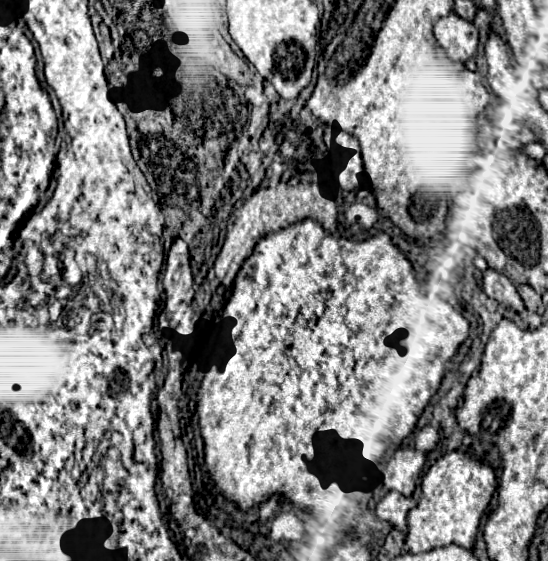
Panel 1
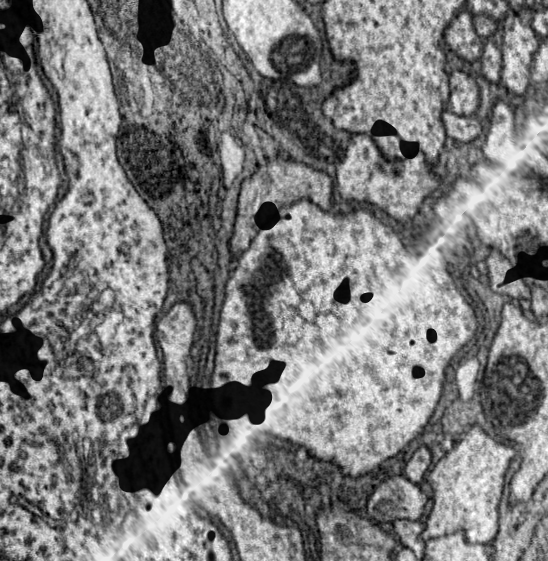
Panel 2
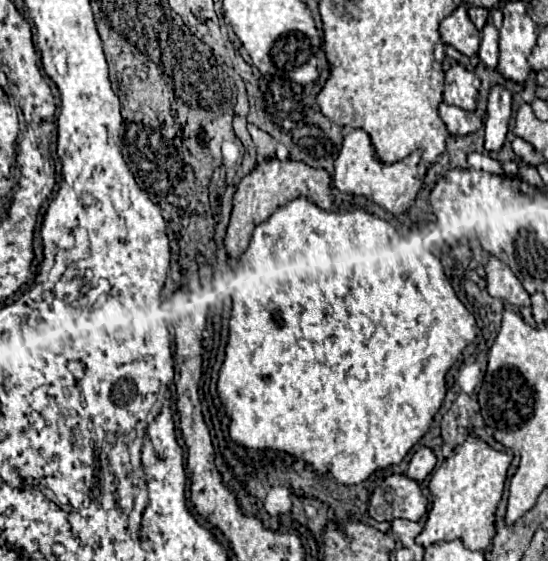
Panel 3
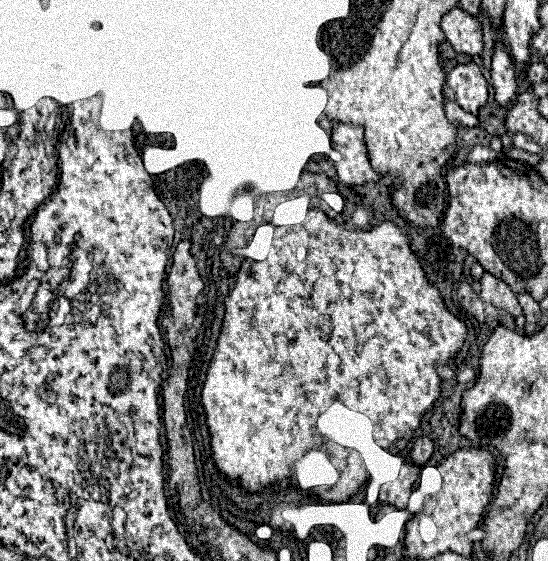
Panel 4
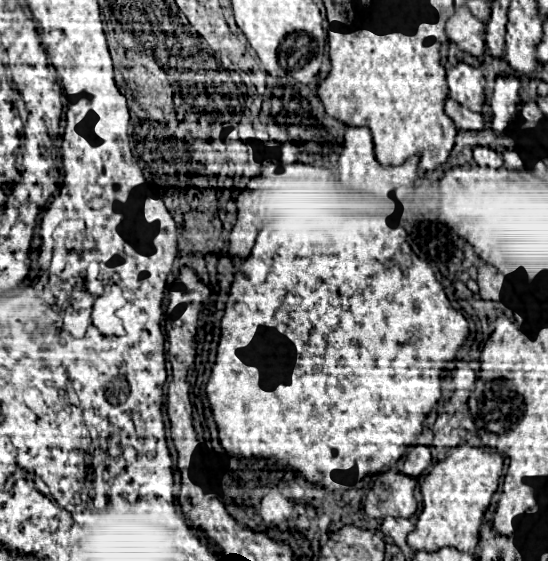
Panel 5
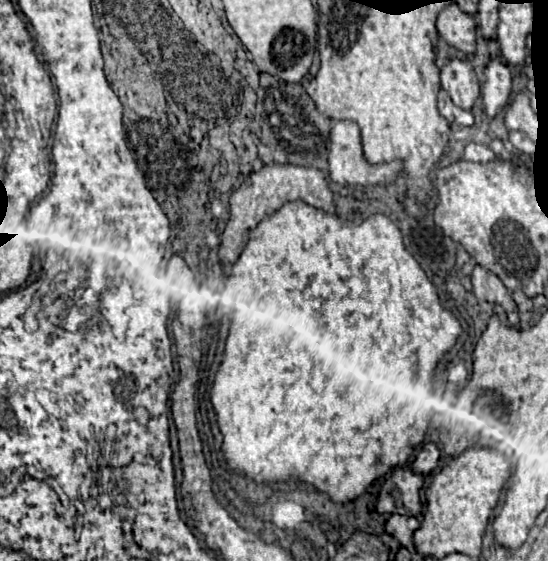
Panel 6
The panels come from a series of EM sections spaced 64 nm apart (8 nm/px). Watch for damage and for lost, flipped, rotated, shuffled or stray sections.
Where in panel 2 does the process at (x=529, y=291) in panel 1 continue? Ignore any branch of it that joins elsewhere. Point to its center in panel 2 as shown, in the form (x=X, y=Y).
(x=541, y=302)

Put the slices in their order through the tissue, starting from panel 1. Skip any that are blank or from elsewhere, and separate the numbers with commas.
1, 4, 6, 5, 3, 2

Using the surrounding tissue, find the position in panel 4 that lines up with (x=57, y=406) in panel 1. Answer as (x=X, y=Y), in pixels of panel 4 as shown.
(x=60, y=399)

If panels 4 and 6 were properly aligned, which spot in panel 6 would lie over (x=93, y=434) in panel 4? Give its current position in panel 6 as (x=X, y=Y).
(x=100, y=437)

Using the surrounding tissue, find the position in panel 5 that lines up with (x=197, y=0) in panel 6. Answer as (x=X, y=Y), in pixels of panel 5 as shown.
(x=204, y=3)

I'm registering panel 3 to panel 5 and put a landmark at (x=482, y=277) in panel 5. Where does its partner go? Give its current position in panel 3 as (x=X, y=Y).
(x=489, y=275)

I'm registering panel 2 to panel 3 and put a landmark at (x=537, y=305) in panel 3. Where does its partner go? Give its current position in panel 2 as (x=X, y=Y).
(x=536, y=300)

